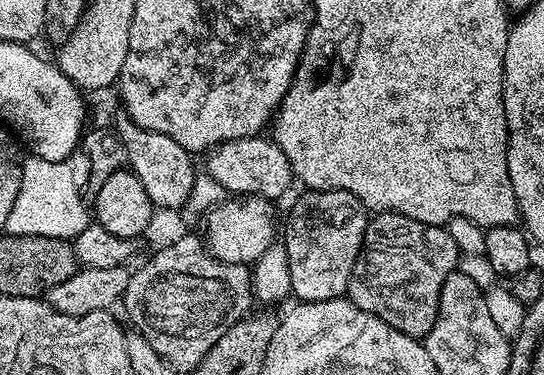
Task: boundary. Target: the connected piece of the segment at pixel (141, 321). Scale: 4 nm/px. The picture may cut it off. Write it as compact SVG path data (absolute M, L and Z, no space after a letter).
M184 234L169 246L162 247L141 270L133 269L129 273L123 306L132 321L131 329L139 332L143 338L160 334L156 332L156 314L164 314L164 318L160 318L164 324L186 330L184 322L190 320L188 330L202 336L206 334L208 340L210 336L217 338L214 344L218 344L222 332L238 324L253 309L252 271L248 266L218 260L203 237Z

